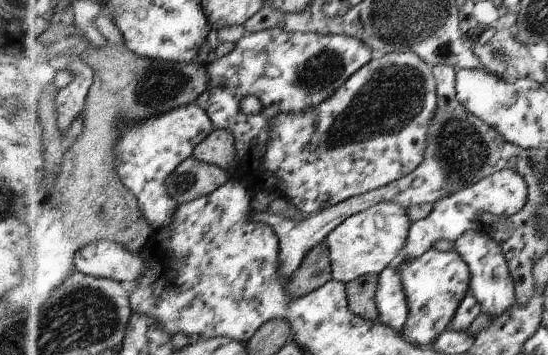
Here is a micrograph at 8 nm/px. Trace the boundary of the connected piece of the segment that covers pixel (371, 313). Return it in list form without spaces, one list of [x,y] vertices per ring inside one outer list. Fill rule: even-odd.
[[[378,274],[362,275],[361,278],[346,283],[350,310],[368,320],[377,320],[379,312],[374,298],[377,288]]]

